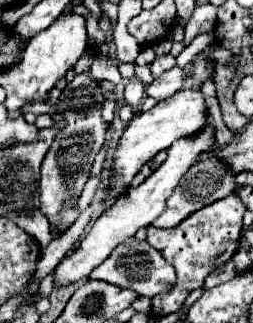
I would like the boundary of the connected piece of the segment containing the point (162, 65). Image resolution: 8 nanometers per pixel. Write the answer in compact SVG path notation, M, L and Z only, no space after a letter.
M163 55L163 57L155 57L155 61L149 65L151 67L151 75L159 77L161 73L169 71L175 65L175 57L173 55Z

